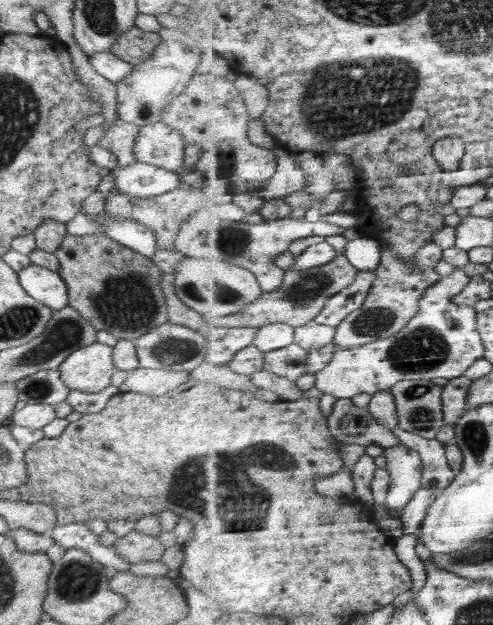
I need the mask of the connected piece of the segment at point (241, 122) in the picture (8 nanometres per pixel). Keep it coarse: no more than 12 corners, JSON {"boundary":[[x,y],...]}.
{"boundary":[[223,67],[198,72],[161,123],[232,159],[233,185],[277,173],[251,113]]}

